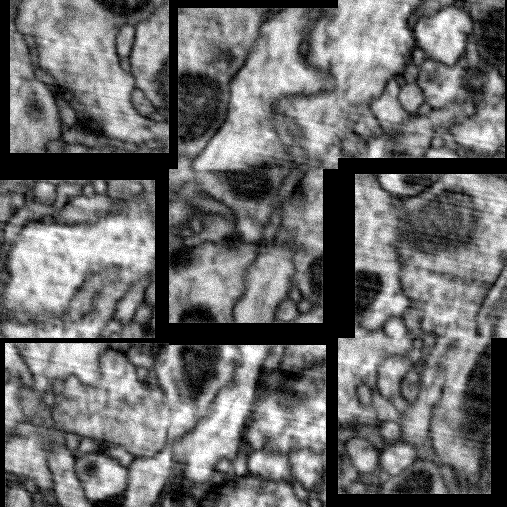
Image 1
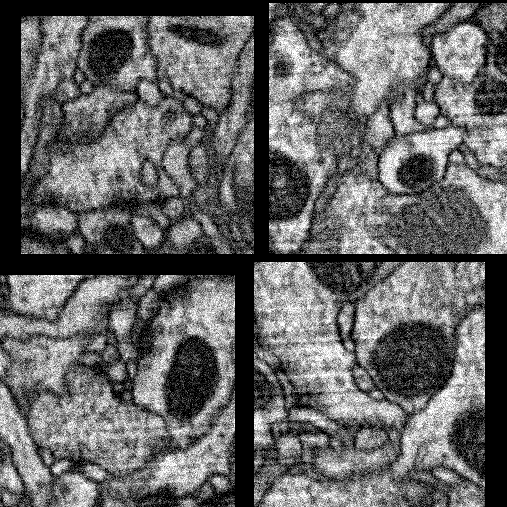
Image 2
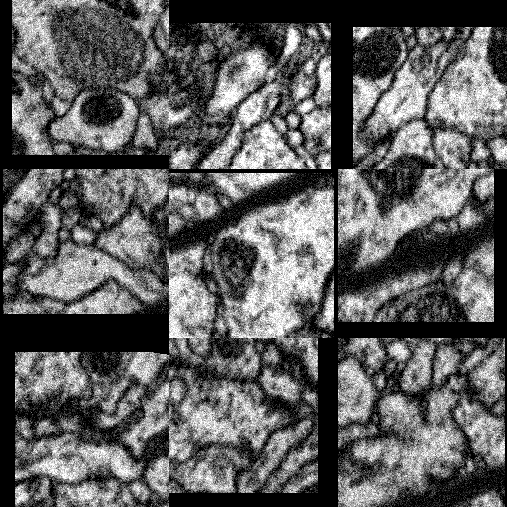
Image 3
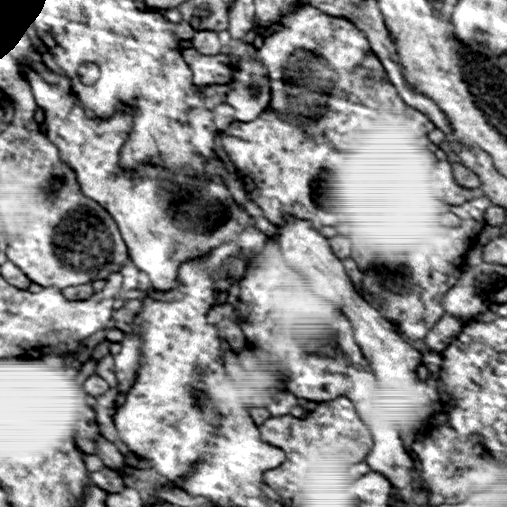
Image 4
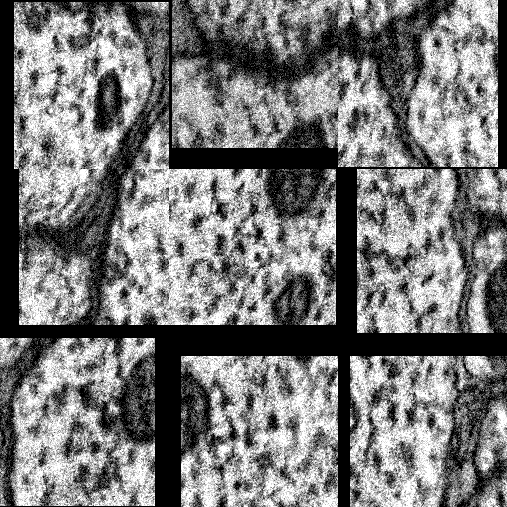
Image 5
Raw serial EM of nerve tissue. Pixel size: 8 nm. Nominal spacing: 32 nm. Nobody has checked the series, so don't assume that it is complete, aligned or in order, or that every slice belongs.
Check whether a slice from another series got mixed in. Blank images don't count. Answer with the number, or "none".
5

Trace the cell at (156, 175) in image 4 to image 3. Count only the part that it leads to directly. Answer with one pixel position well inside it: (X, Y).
(348, 253)

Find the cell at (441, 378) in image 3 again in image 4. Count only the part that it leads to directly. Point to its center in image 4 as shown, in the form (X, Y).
(217, 94)

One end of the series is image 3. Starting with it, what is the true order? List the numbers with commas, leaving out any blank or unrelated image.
3, 2, 1, 4

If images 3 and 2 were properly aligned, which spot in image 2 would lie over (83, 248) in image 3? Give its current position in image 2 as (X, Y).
(88, 333)

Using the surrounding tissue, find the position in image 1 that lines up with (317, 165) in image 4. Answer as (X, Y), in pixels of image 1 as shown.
(378, 270)

